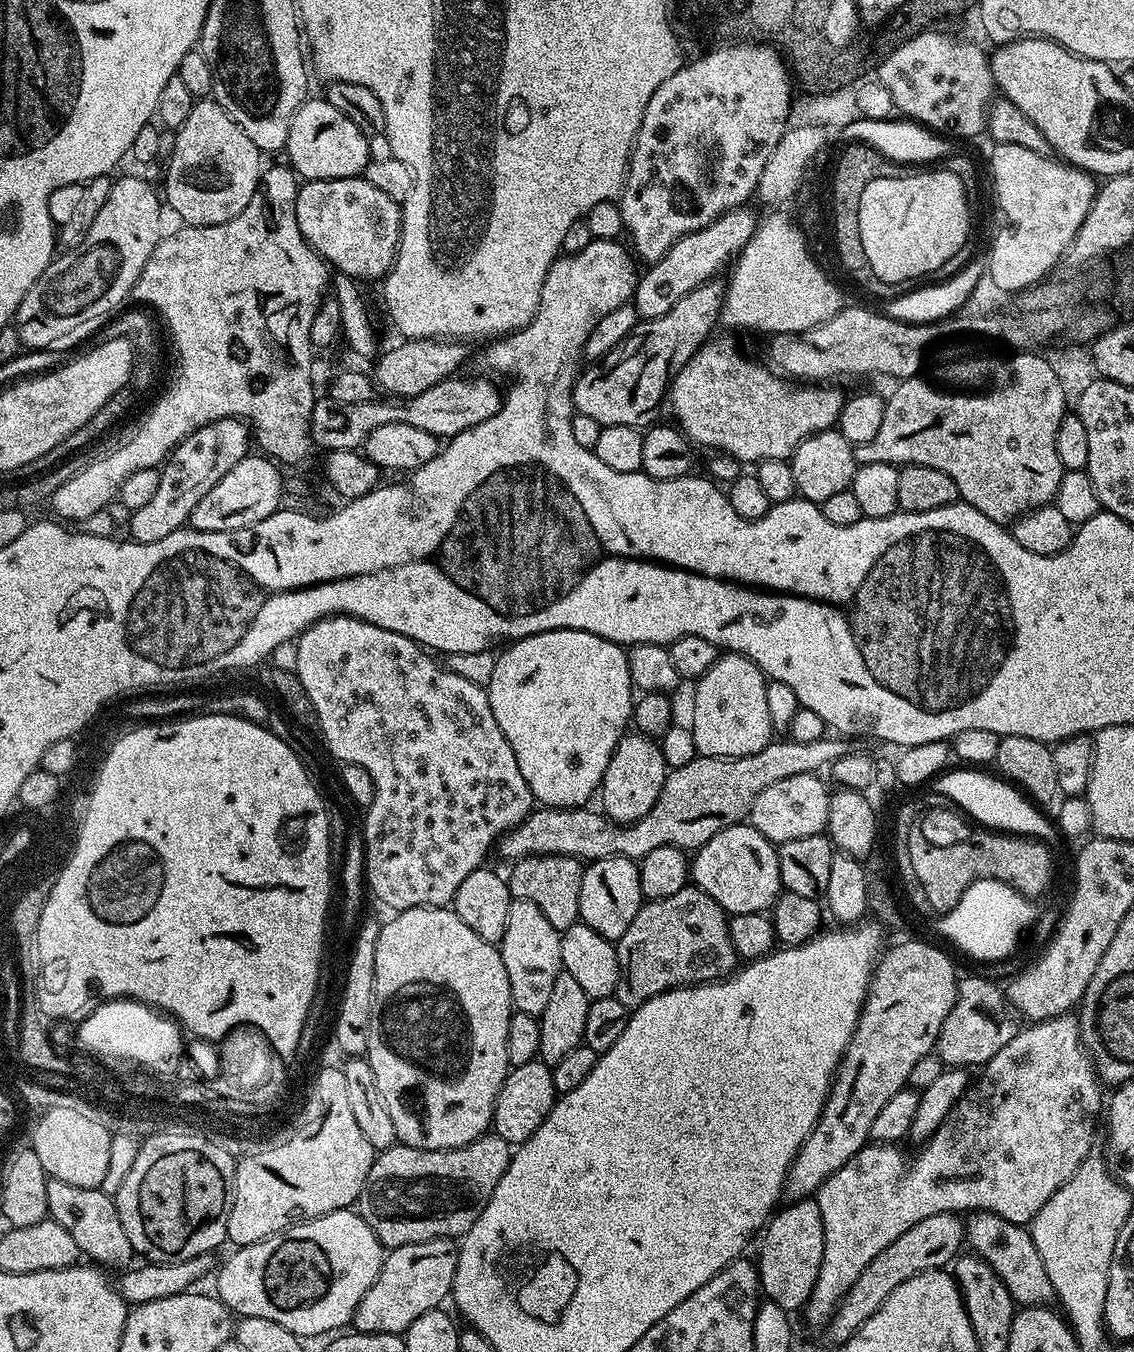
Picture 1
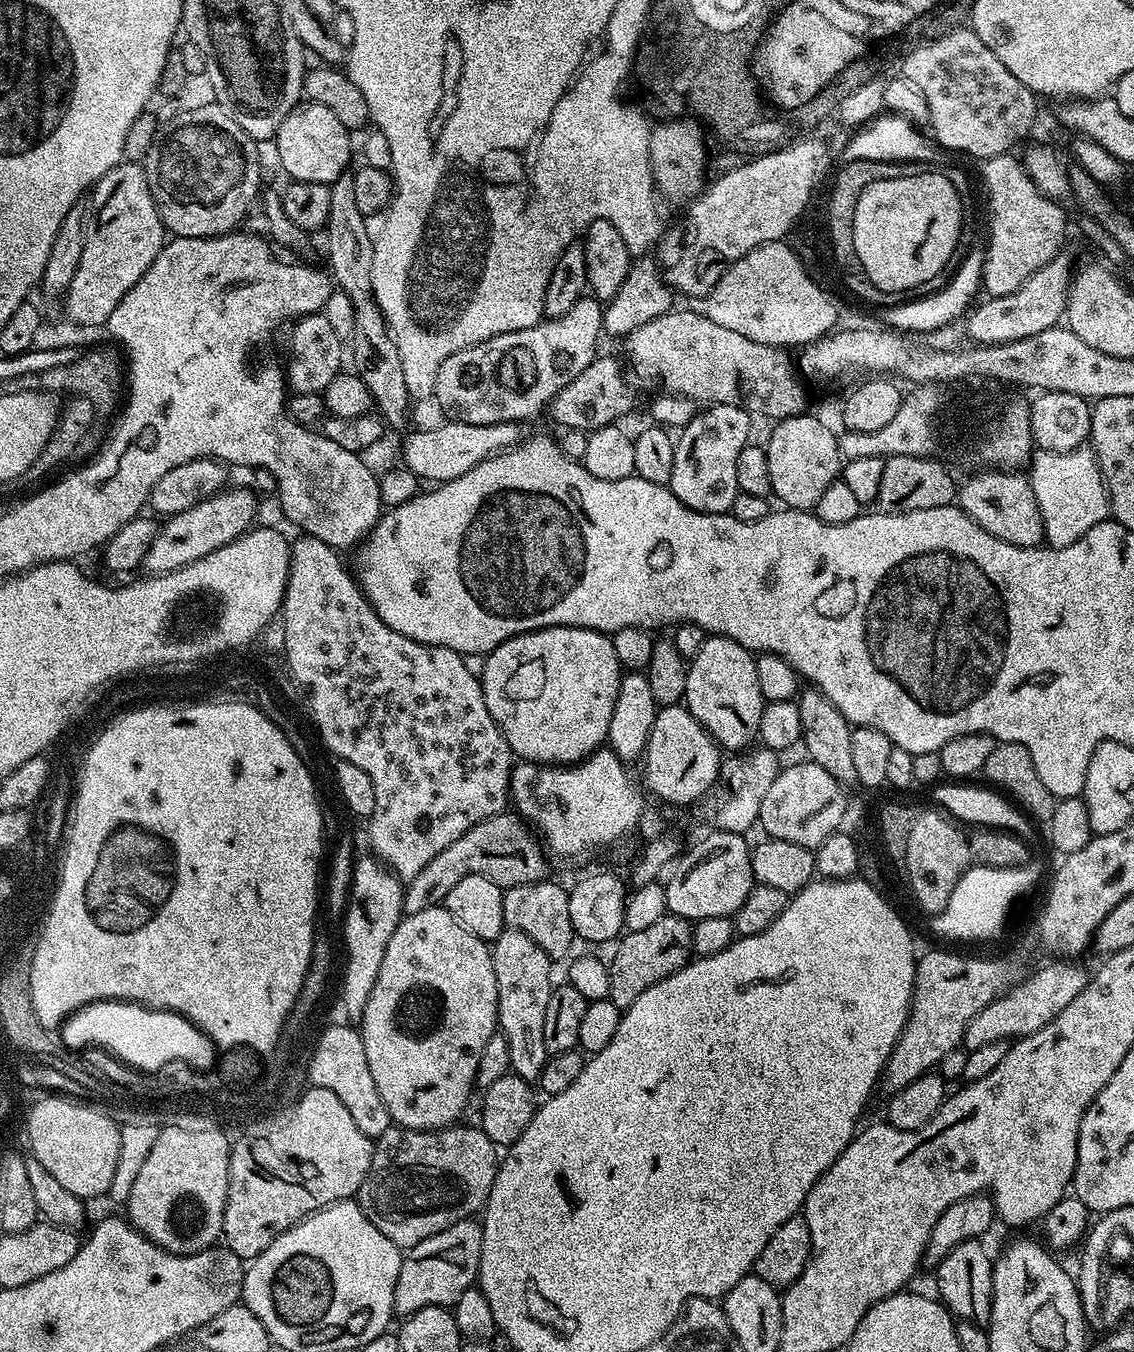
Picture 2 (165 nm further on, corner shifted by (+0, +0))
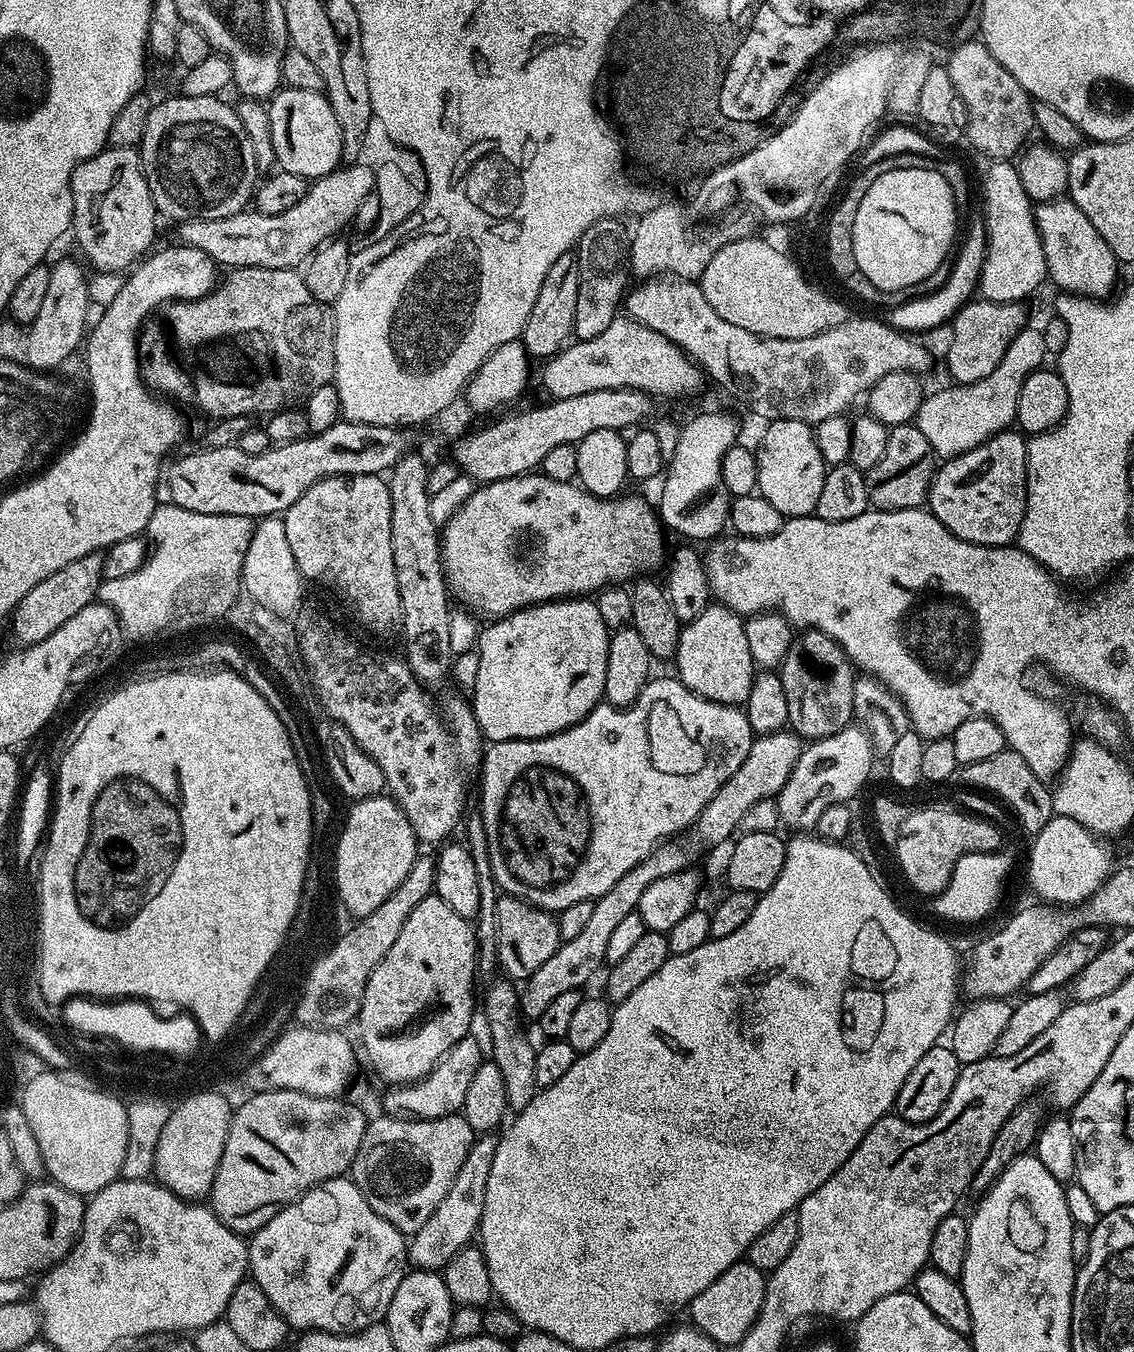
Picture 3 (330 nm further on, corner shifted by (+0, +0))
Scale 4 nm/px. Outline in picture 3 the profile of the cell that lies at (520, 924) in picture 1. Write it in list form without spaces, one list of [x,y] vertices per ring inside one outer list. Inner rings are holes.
[[[508,978],[506,980],[496,980],[489,988],[488,993],[484,996],[484,1012],[488,1015],[488,1024],[492,1027],[492,1054],[495,1064],[502,1070],[502,1078],[506,1082],[506,1092],[509,1101],[514,1102],[517,1109],[526,1107],[530,1101],[534,1099],[538,1091],[536,1083],[536,1053],[537,1045],[528,1041],[526,1033],[520,1029],[520,1020],[522,1021],[522,1013],[520,1009],[520,992],[515,988],[513,981]]]

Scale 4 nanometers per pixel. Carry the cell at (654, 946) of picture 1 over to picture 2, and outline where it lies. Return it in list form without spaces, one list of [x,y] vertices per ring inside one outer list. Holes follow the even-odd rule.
[[[666,914],[654,926],[646,926],[646,930],[621,935],[616,945],[616,953],[607,965],[610,980],[607,999],[623,1010],[636,1001],[638,994],[672,976],[693,959],[692,924],[681,916]]]

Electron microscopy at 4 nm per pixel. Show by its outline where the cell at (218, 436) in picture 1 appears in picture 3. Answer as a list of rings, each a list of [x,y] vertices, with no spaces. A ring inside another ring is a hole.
[[[99,551],[86,554],[62,566],[62,570],[54,570],[50,578],[42,578],[42,582],[38,582],[38,586],[34,586],[30,594],[22,598],[22,602],[18,602],[18,606],[11,614],[12,632],[20,643],[17,645],[40,644],[46,638],[50,638],[50,634],[54,634],[58,626],[70,622],[70,618],[74,618],[78,610],[97,599],[104,579],[104,556]]]

